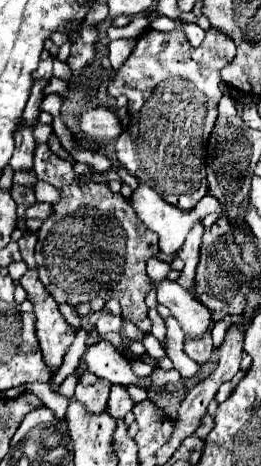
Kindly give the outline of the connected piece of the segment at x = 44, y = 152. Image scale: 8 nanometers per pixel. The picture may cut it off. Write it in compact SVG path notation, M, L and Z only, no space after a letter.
M49 144L35 148L33 170L37 178L61 188L61 202L53 204L55 214L49 216L35 246L35 260L39 266L39 278L51 292L55 302L71 306L91 302L93 298L117 298L123 310L123 318L149 332L151 320L147 318L145 296L155 288L145 266L149 258L157 258L159 238L137 220L135 210L123 194L113 194L107 184L87 182L81 184L73 166L53 154Z

